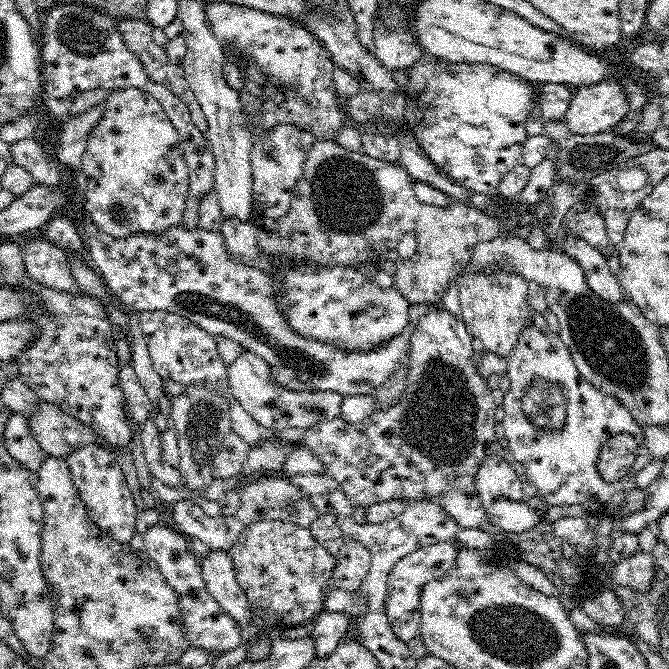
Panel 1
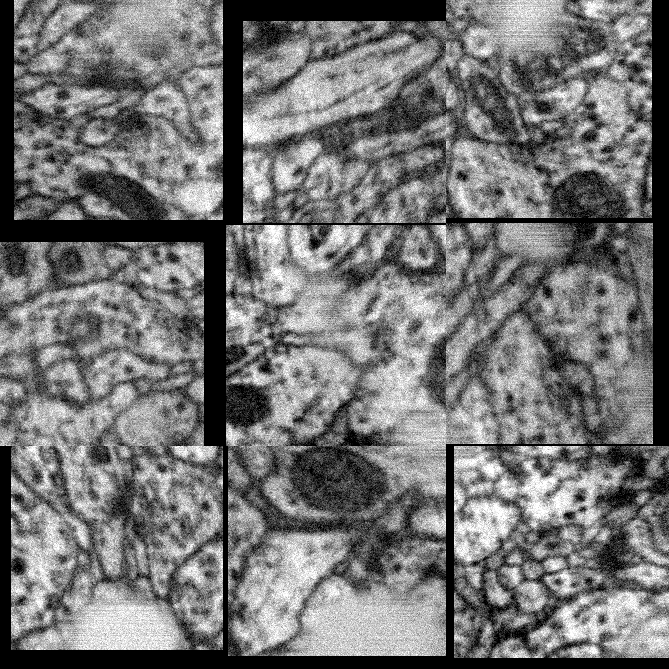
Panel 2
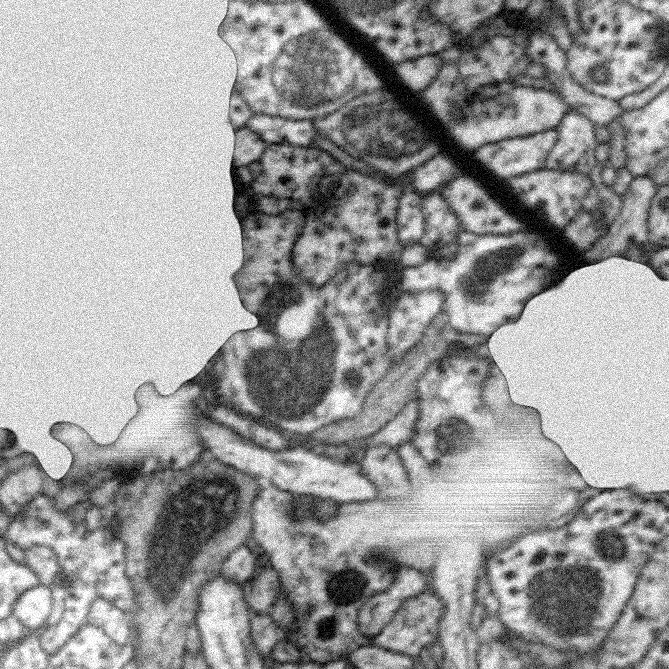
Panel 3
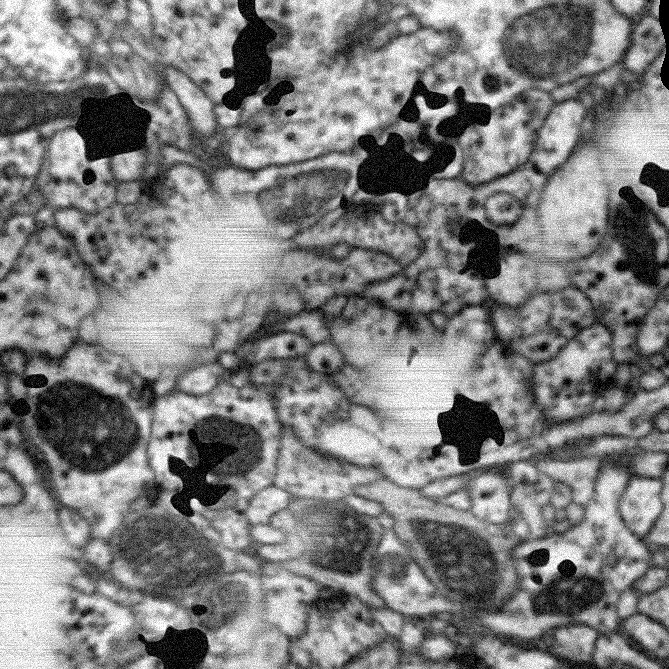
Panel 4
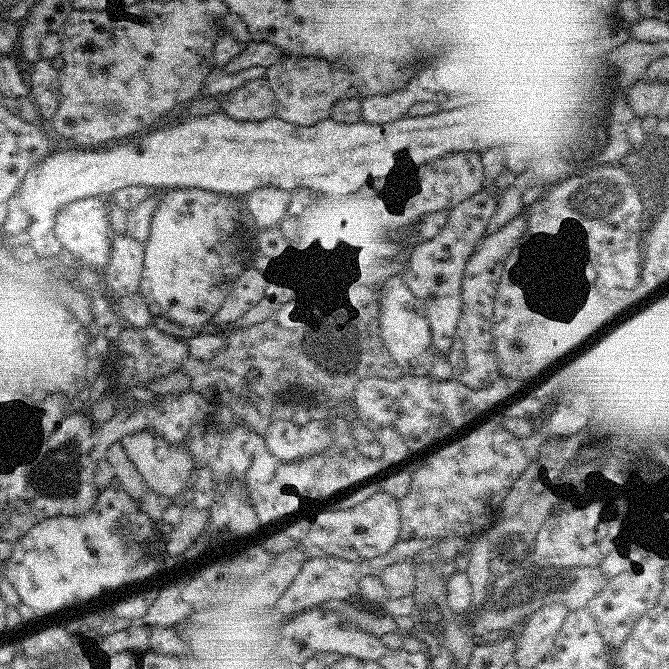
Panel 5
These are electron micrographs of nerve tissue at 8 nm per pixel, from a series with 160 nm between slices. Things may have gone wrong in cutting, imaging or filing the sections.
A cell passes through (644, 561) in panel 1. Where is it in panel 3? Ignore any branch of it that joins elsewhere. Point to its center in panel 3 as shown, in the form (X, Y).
(33, 608)

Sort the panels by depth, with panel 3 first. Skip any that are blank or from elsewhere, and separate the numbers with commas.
3, 4, 2, 5, 1

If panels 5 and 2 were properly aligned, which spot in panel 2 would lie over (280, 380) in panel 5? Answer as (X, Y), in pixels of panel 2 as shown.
(94, 78)

